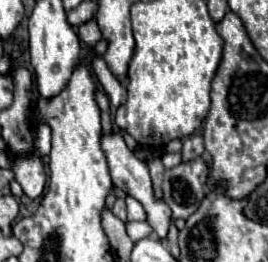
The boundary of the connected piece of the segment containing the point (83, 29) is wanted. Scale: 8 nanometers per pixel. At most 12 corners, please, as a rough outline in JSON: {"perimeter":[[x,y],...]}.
{"perimeter":[[93,19],[79,25],[77,35],[89,47],[101,39]]}

